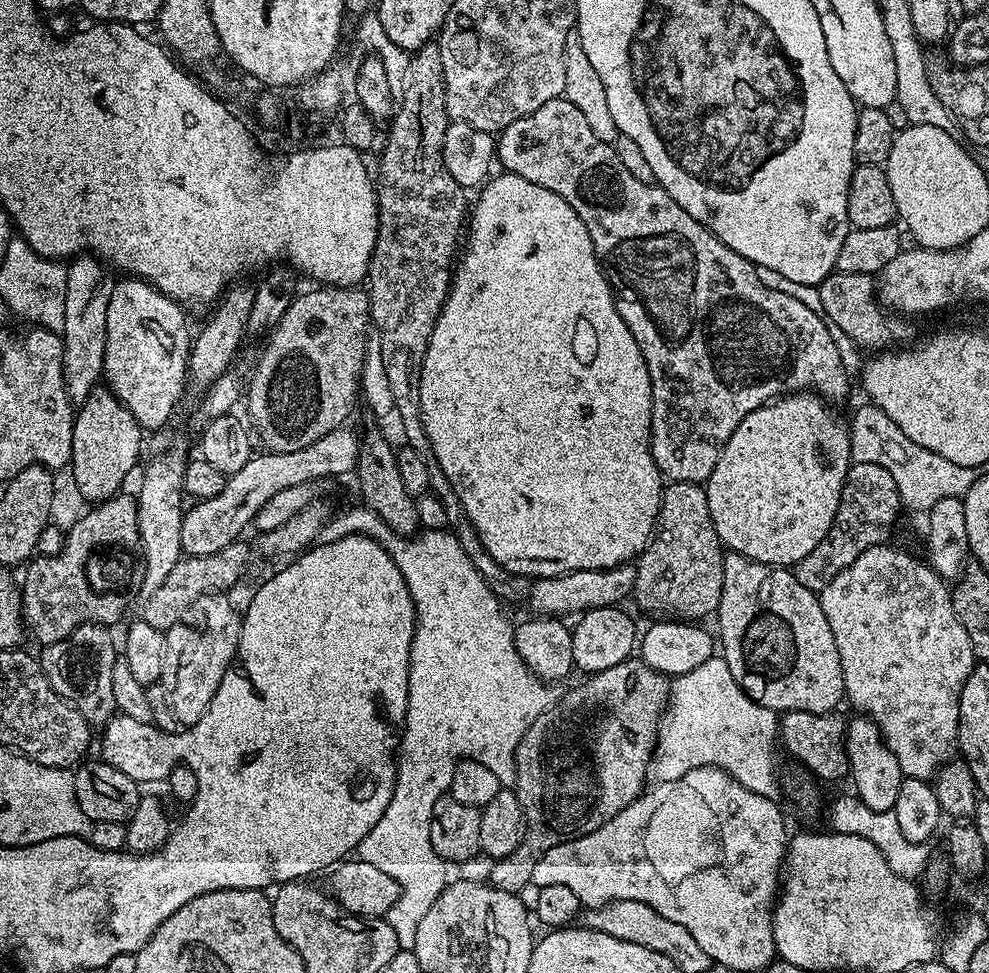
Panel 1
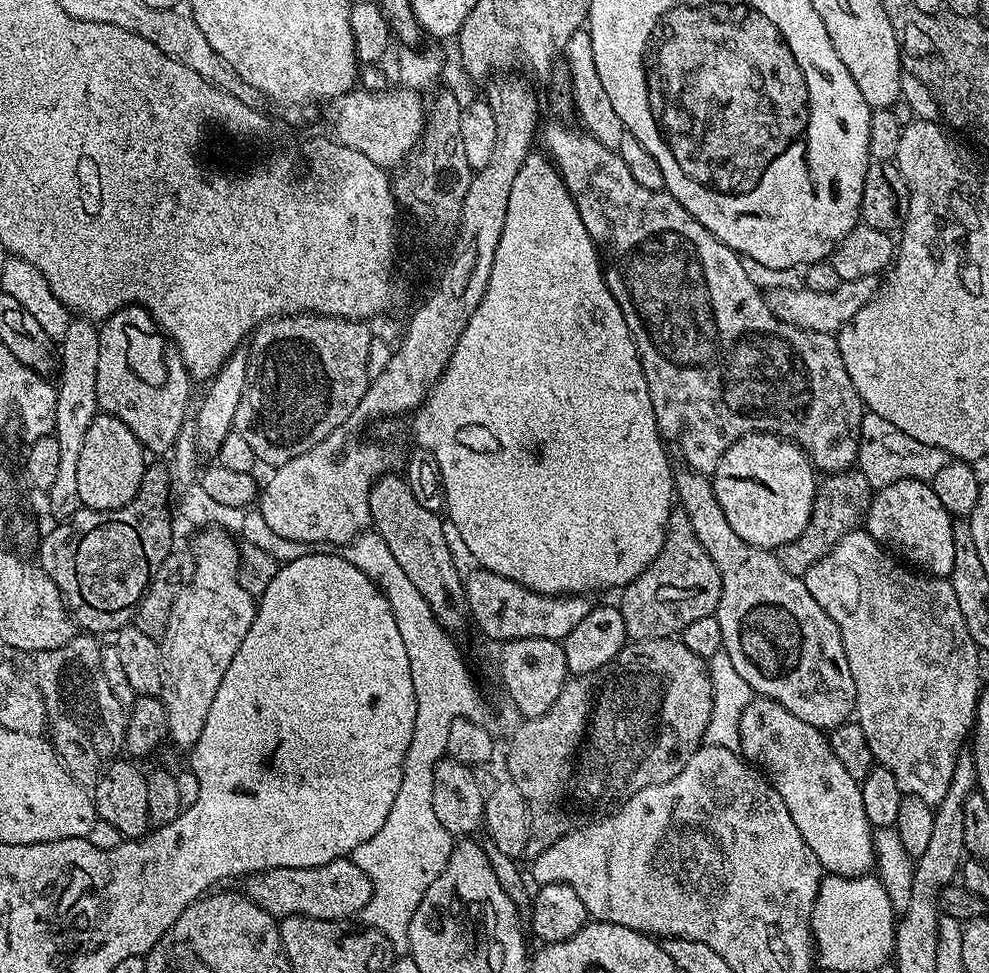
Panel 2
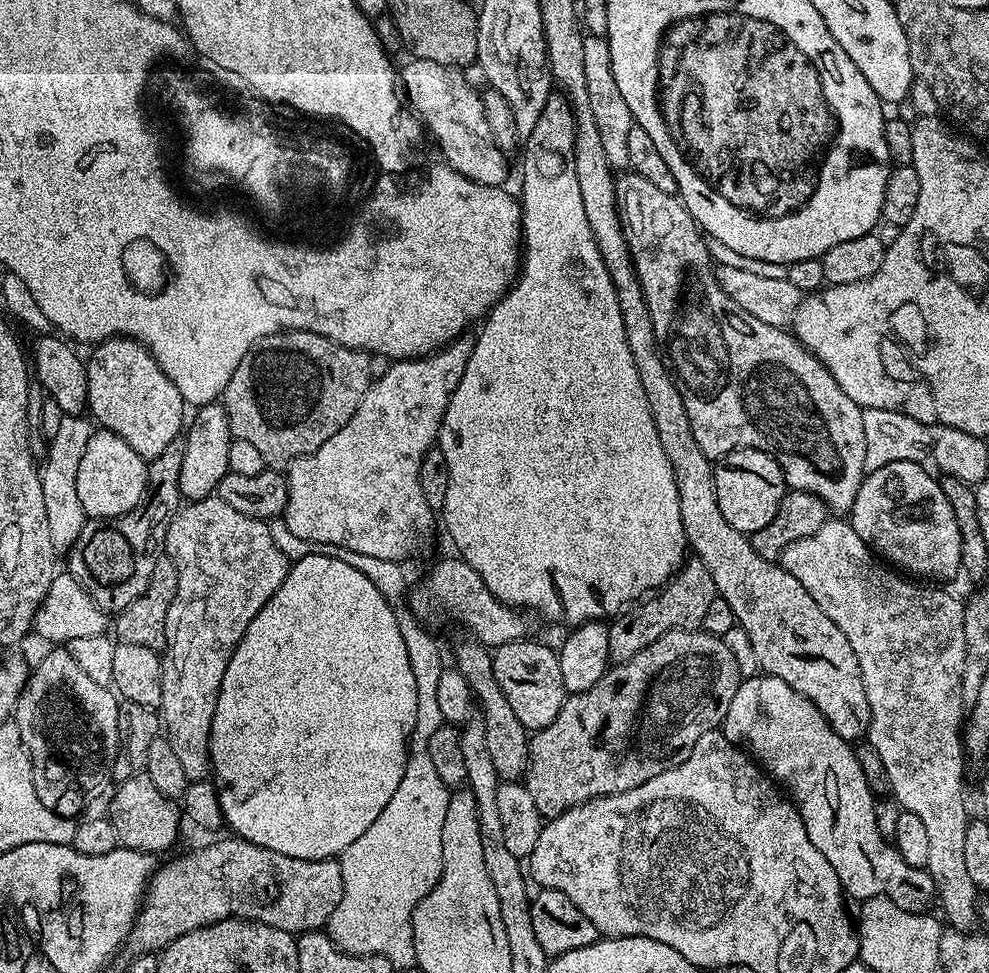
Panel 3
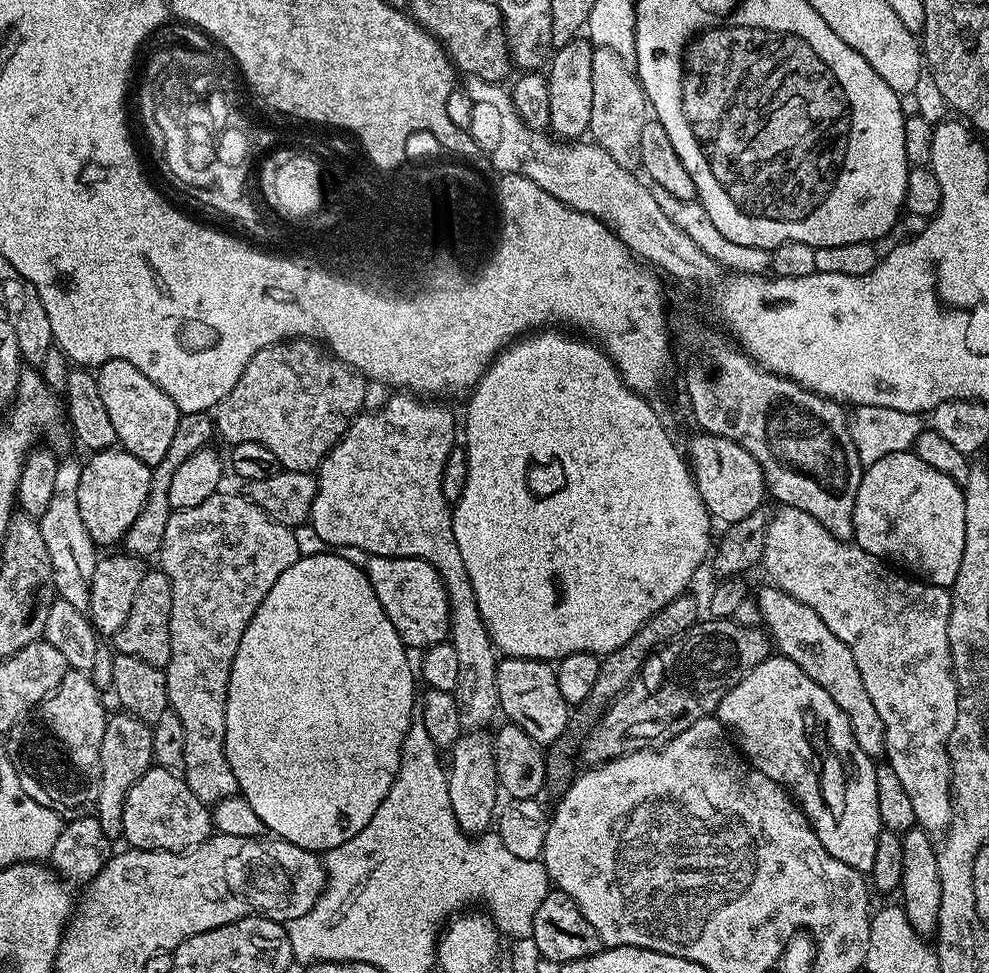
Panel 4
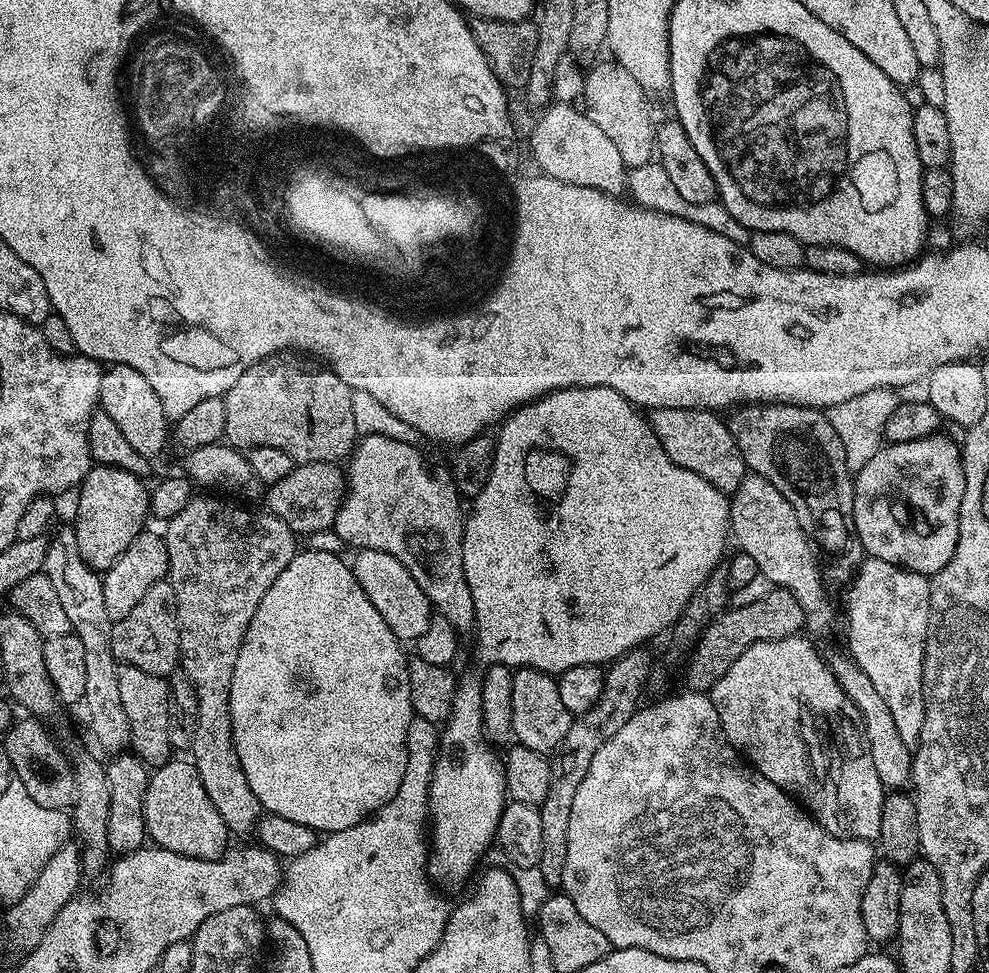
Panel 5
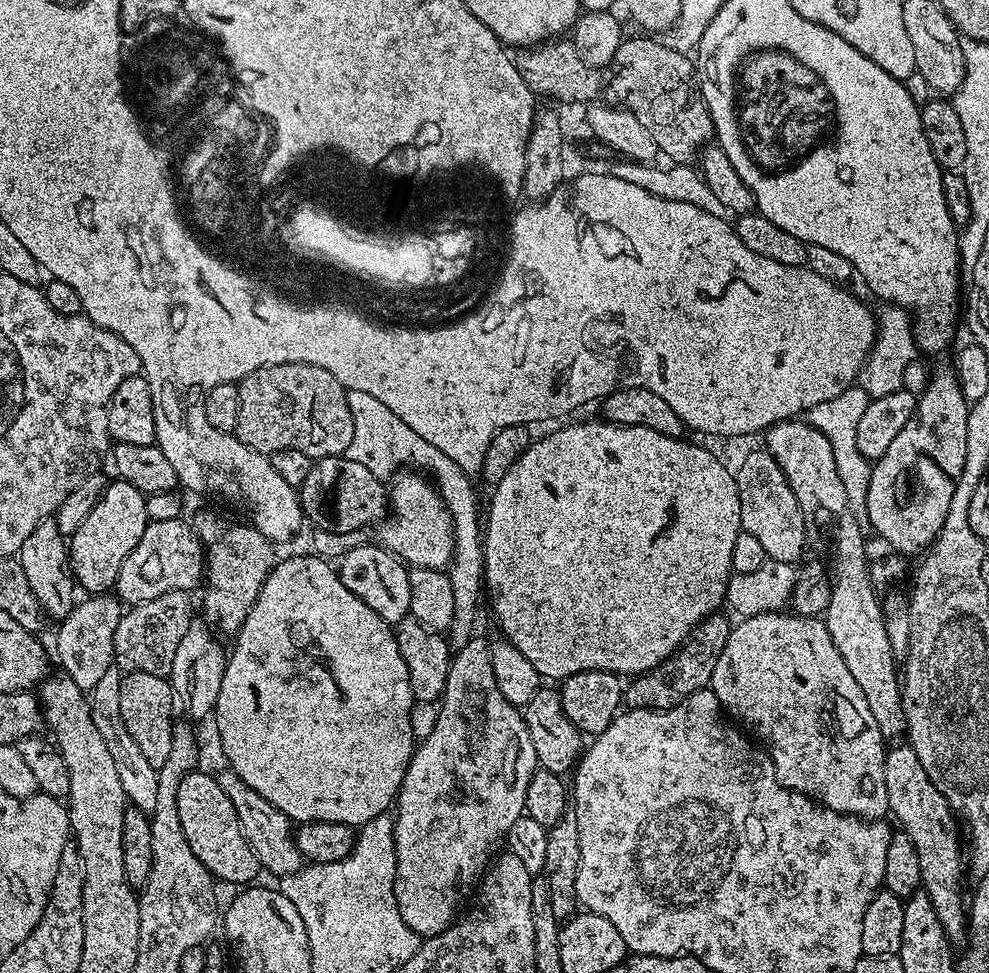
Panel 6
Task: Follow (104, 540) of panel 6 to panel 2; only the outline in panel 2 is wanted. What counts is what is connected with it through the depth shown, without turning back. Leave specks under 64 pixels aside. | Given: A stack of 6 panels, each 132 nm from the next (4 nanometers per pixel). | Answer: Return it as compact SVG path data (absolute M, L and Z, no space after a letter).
M107 414L95 416L86 438L83 439L82 454L78 463L78 498L85 508L93 508L99 512L113 512L126 506L138 494L140 483L146 467L146 450L130 434L130 426L126 422L118 422L118 418Z

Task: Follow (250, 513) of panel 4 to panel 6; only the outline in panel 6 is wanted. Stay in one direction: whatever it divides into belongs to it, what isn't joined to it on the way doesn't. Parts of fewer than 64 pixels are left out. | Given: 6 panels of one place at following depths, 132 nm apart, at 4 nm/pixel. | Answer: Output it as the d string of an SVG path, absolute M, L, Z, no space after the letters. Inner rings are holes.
M200 512L194 519L195 534L206 553L206 583L202 588L203 619L213 629L221 628L229 634L239 632L266 578L278 564L277 549L272 541L267 540L251 523L243 523L231 524L216 512ZM224 770L218 776L222 790L226 790L226 798L230 798L230 803L234 805L234 814L238 814L238 822L242 826L242 834L246 842L254 850L258 858L261 869L265 873L269 872L273 878L289 876L300 868L305 867L306 861L296 845L293 821L282 810L276 808L275 804L266 802L262 794L250 790L238 774L230 770Z

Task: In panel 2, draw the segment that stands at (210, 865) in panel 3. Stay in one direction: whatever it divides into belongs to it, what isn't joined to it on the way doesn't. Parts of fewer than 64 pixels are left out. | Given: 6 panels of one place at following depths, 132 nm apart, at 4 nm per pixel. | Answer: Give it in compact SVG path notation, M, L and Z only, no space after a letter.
M334 858L322 866L309 868L269 868L265 872L253 872L243 881L242 888L248 899L253 900L262 910L271 916L283 918L285 916L309 916L315 920L348 920L361 915L372 897L372 883L370 878L360 869L351 858Z

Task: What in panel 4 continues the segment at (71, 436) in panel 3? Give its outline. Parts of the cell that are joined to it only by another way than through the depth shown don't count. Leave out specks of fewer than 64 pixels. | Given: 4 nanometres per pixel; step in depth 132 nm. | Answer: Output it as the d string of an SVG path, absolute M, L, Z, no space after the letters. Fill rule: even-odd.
M61 459L55 477L54 492L44 514L38 518L46 550L49 551L52 586L55 595L70 602L72 606L87 611L89 588L92 585L98 553L96 545L86 534L82 514L79 513L78 483L83 463L78 459ZM96 551L96 552L95 552Z

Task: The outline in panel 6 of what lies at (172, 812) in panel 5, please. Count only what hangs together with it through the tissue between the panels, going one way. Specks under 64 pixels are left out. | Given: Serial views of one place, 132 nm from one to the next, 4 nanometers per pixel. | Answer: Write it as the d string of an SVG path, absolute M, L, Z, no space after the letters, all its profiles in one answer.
M197 770L186 774L176 791L178 802L178 822L182 822L182 834L186 834L186 842L190 842L190 850L198 854L202 866L211 872L217 881L225 880L228 884L248 886L253 883L262 869L254 850L246 842L242 834L242 826L238 822L238 814L234 814L234 805L226 798L226 790L222 790L219 779L208 772Z

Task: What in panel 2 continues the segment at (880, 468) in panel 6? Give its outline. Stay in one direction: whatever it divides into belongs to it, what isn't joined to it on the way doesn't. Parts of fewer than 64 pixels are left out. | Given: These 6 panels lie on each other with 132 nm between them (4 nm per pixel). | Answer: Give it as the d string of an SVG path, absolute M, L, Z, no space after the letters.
M899 480L873 495L863 527L877 544L913 569L929 576L948 578L954 570L953 523L954 518L946 506L942 506L929 481Z

